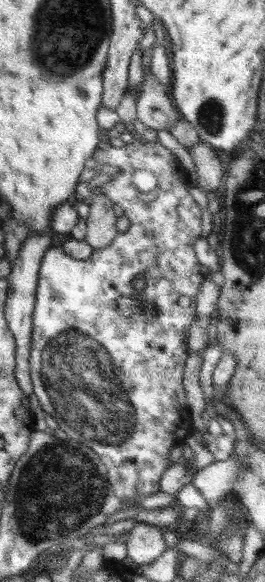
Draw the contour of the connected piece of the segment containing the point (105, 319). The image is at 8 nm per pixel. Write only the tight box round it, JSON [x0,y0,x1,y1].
[29,141,204,501]

